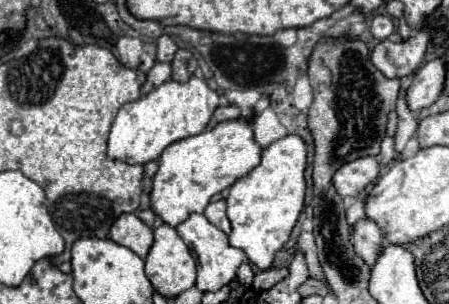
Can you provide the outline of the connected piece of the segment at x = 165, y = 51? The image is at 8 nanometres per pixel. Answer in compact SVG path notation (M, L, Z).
M163 34L157 38L157 60L159 62L171 62L175 50L177 50L177 44L173 42L171 36Z

